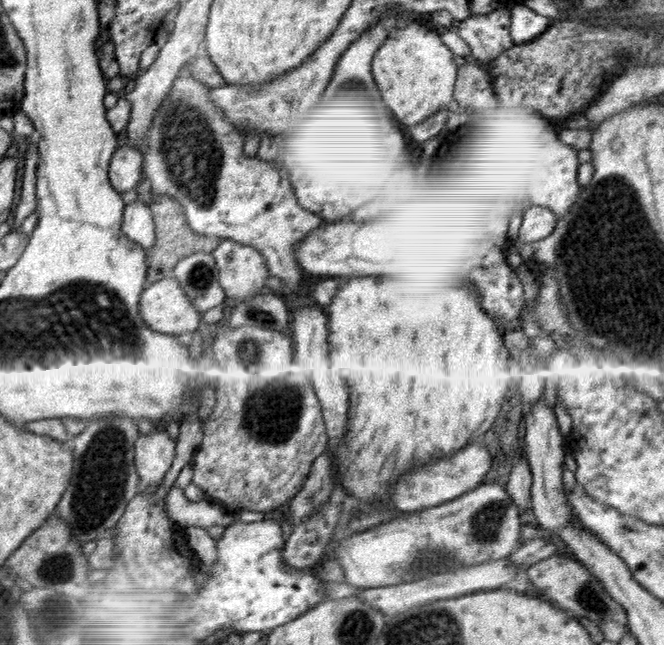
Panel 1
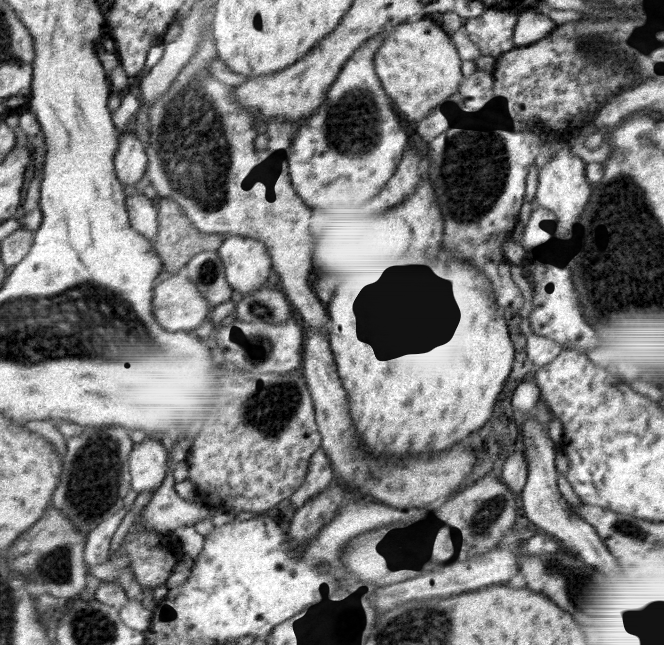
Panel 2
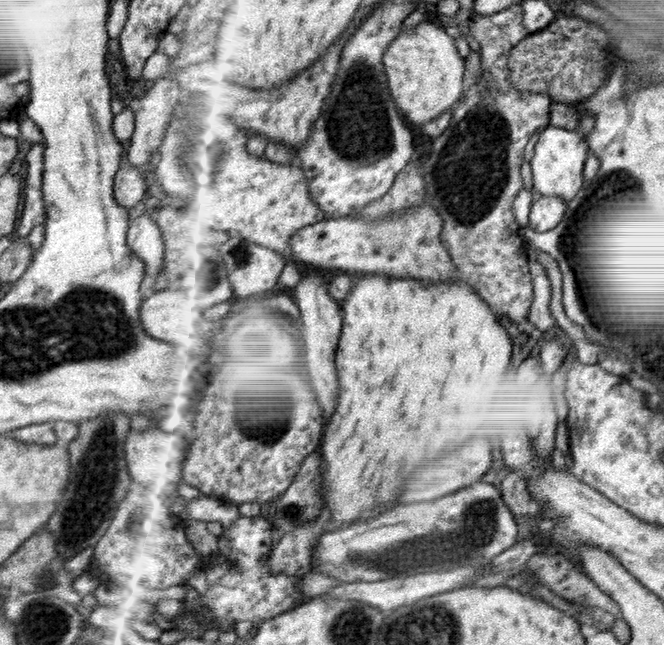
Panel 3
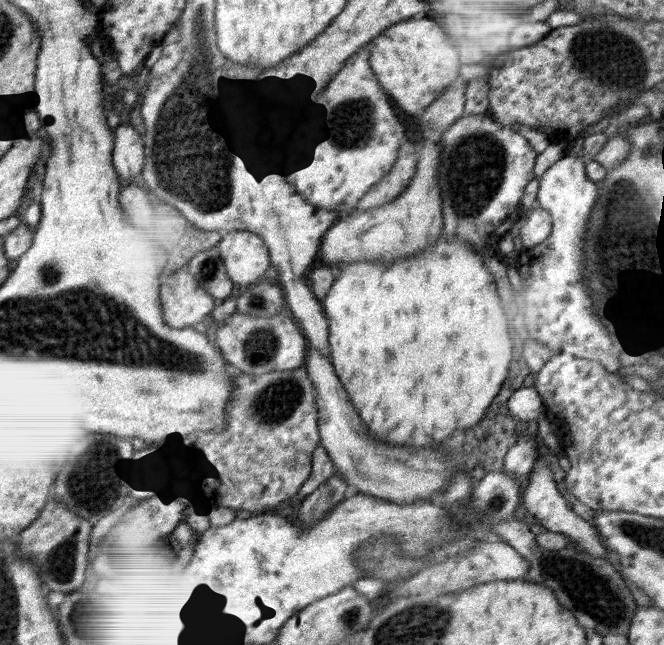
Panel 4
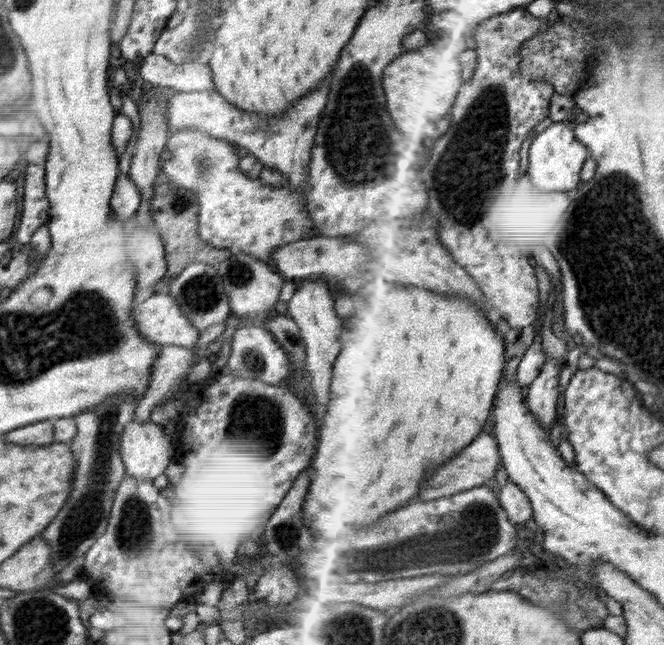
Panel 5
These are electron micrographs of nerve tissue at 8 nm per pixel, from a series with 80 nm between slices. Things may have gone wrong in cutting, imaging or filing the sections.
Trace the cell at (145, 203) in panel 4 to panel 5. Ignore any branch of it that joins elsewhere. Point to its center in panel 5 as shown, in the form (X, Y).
(146, 249)

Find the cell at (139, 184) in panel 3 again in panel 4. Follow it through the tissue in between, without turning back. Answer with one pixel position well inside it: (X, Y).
(129, 150)

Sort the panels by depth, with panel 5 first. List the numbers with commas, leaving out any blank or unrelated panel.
5, 3, 1, 2, 4

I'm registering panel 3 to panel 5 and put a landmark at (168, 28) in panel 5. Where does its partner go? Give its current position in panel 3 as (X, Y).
(168, 27)

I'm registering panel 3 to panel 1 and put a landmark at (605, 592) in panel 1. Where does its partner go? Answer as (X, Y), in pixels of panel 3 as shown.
(601, 585)

